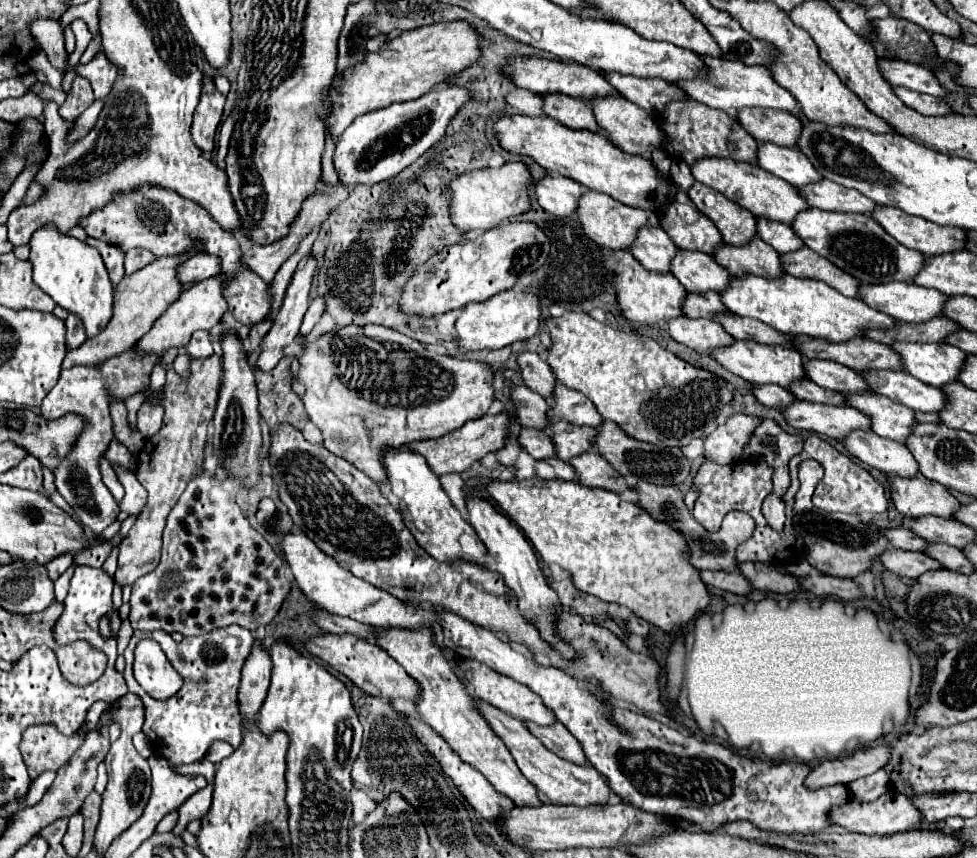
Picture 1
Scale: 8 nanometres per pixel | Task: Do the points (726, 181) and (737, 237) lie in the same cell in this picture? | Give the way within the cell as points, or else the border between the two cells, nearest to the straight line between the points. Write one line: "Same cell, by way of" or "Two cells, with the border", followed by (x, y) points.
Two cells, with the border (696, 182), (703, 183), (723, 193), (730, 201), (747, 209), (756, 217)

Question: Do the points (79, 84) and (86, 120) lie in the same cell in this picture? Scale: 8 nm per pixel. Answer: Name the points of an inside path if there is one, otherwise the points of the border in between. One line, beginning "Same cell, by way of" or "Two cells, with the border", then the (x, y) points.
Two cells, with the border (74, 123), (80, 118), (80, 115), (84, 113), (84, 111), (86, 111), (88, 107), (90, 107), (90, 105), (93, 105), (95, 99)

